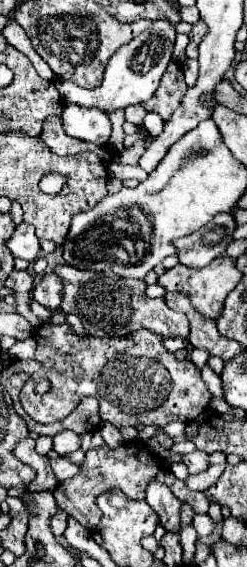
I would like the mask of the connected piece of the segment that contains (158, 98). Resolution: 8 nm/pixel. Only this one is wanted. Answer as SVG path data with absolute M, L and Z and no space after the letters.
M171 62L167 72L161 78L159 88L155 94L143 104L147 112L157 112L163 120L169 120L171 114L181 104L181 98L187 92L187 84L183 80L183 66L177 62Z

